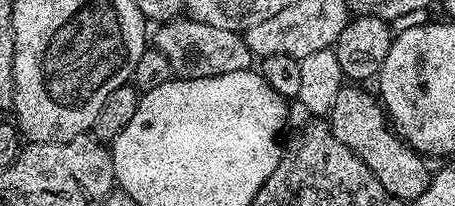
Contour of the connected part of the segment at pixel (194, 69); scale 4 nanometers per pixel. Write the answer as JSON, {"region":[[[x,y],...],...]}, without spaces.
{"region":[[[178,18],[162,23],[158,28],[154,45],[167,56],[174,75],[182,76],[184,80],[245,72],[254,65],[255,57],[242,33],[208,26],[192,18]]]}

